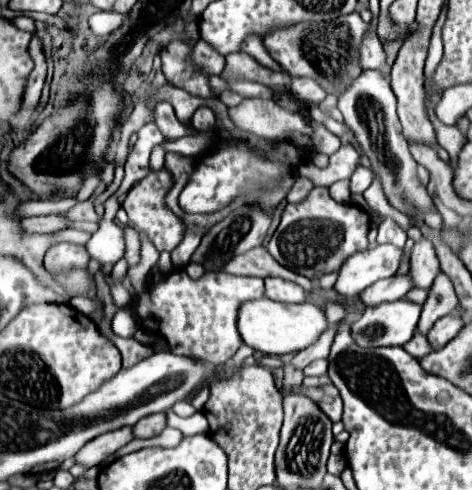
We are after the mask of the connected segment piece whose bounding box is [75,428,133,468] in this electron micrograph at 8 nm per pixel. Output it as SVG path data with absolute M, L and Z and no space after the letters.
M117 428L115 432L107 432L103 436L97 436L95 440L87 442L77 454L75 454L75 462L83 464L87 468L91 466L99 466L109 454L117 452L119 448L123 448L125 444L129 444L133 440L131 436L131 428Z

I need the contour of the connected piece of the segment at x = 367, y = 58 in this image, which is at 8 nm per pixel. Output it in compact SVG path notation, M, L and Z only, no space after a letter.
M369 32L367 38L363 40L363 46L361 46L361 68L367 70L367 68L387 68L387 54L383 52L381 48L381 42L377 38L375 32Z

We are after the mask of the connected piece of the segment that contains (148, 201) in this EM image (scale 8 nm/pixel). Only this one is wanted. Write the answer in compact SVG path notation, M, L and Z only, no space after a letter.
M163 166L161 170L151 170L143 180L139 180L137 184L133 184L133 188L129 190L125 202L121 204L123 210L127 212L129 220L131 220L137 228L141 228L141 230L151 238L151 242L155 244L155 248L157 248L159 252L177 248L179 242L183 240L185 232L187 232L185 222L183 222L179 216L175 216L175 214L165 206L165 196L169 194L173 182L175 182L175 180L173 180L171 172L169 172L165 166Z

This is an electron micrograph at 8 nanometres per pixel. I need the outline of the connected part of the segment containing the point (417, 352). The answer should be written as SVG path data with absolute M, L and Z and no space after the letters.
M415 332L415 336L407 342L407 344L403 344L403 348L413 356L413 358L417 358L417 360L421 360L423 356L427 356L433 348L429 346L429 342L427 342L427 338L425 336L419 336L419 332Z

